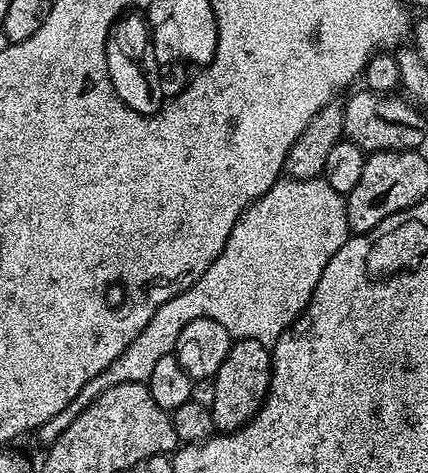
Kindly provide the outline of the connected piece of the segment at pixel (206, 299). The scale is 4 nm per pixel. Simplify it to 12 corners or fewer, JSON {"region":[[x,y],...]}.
{"region":[[279,178],[204,277],[60,409],[146,383],[212,318],[272,345],[351,234],[326,179]]}

